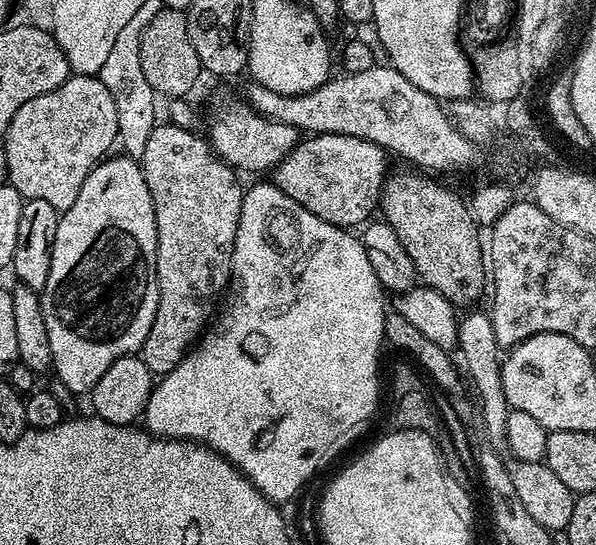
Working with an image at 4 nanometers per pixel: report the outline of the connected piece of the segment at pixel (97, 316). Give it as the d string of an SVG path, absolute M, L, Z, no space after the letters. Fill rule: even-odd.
M117 154L117 159L113 157L105 158L103 161L96 164L92 171L86 177L86 181L82 185L82 189L78 193L78 201L74 201L74 205L70 205L70 209L66 209L56 220L56 232L54 233L54 245L52 246L52 256L50 257L50 277L46 281L44 290L39 292L40 304L42 305L42 317L46 321L46 337L50 345L50 353L52 354L52 371L54 375L60 378L60 383L68 391L73 391L76 395L87 396L94 385L98 385L102 373L106 373L106 369L110 369L110 365L114 365L114 361L118 361L118 357L126 357L127 355L137 354L143 348L146 337L150 333L150 325L154 325L154 313L158 309L158 293L160 286L158 285L158 277L156 276L156 218L154 217L154 201L150 197L150 189L146 189L146 181L144 180L144 169L139 162L129 159L127 155Z

